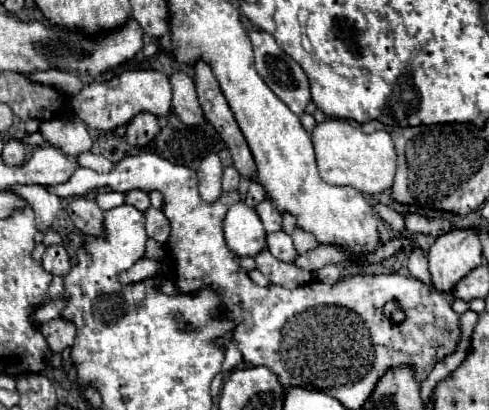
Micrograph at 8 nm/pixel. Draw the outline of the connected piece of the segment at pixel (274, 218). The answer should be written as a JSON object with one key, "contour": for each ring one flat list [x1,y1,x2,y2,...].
{"contour":[[261,201,261,205,255,207,261,221,263,221,263,227,267,233,273,233,273,231,281,231,281,223,283,223,283,213,279,213,271,201]]}

